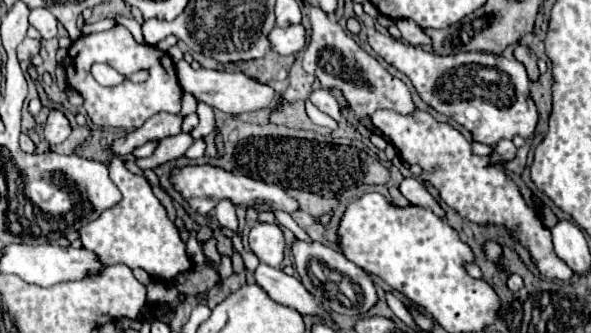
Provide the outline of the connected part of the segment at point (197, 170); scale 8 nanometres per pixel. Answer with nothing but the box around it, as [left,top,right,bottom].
[170,165,298,215]

